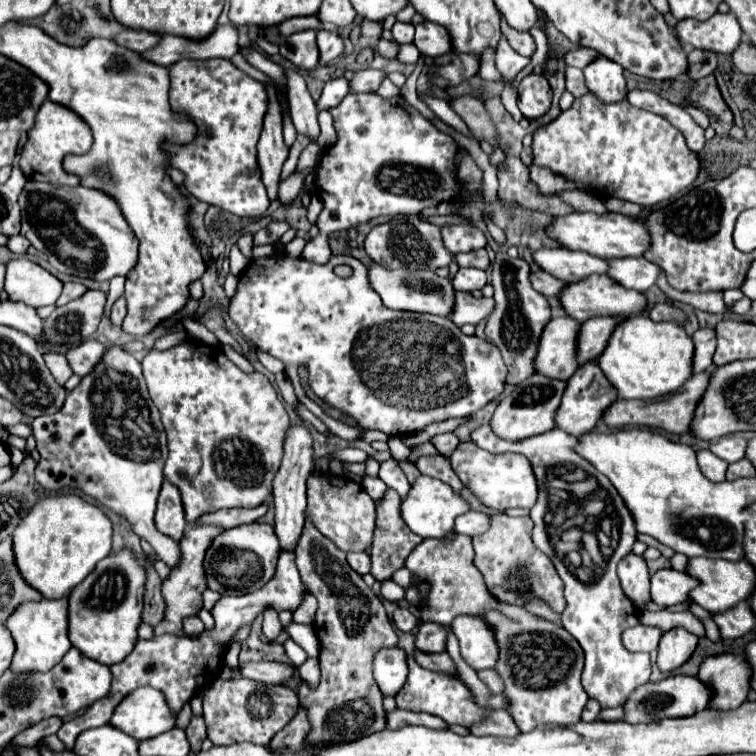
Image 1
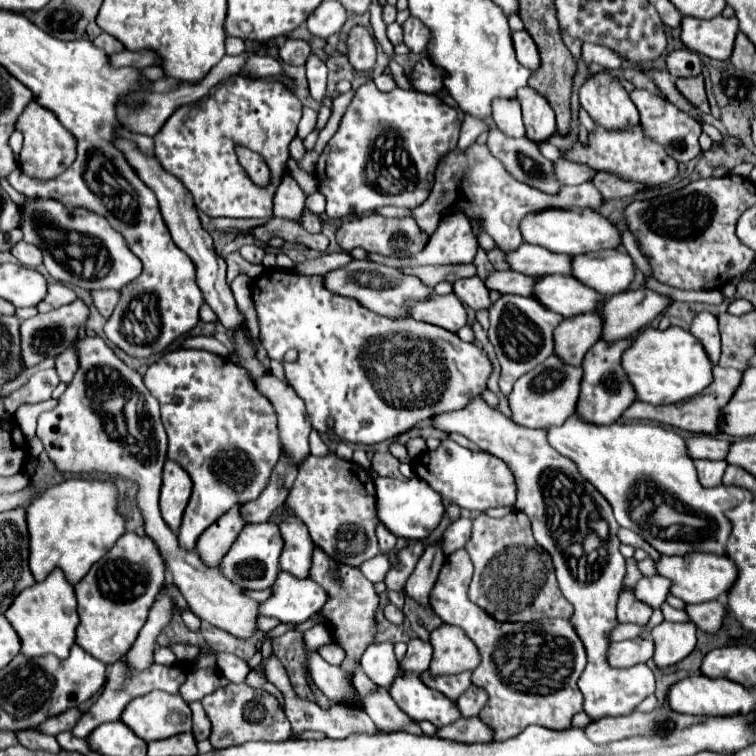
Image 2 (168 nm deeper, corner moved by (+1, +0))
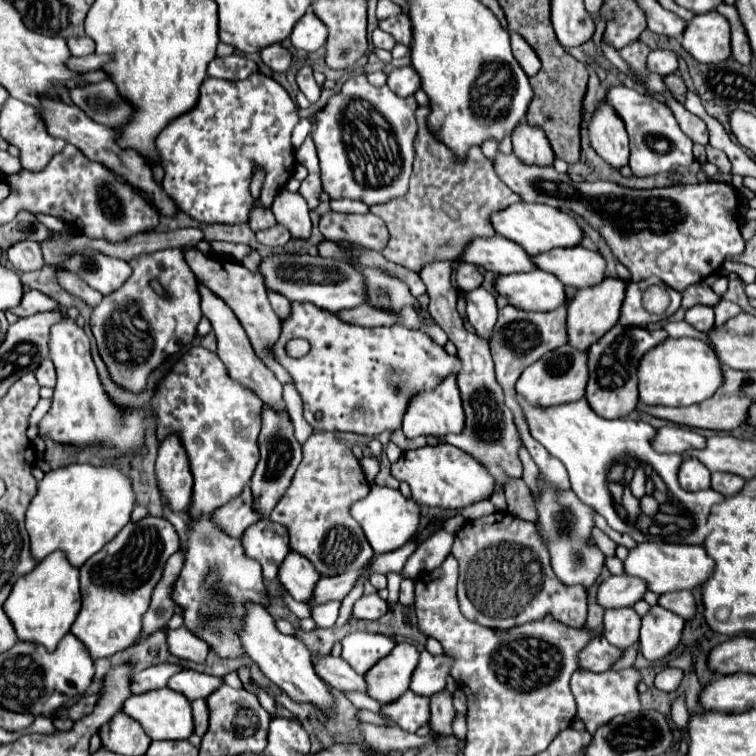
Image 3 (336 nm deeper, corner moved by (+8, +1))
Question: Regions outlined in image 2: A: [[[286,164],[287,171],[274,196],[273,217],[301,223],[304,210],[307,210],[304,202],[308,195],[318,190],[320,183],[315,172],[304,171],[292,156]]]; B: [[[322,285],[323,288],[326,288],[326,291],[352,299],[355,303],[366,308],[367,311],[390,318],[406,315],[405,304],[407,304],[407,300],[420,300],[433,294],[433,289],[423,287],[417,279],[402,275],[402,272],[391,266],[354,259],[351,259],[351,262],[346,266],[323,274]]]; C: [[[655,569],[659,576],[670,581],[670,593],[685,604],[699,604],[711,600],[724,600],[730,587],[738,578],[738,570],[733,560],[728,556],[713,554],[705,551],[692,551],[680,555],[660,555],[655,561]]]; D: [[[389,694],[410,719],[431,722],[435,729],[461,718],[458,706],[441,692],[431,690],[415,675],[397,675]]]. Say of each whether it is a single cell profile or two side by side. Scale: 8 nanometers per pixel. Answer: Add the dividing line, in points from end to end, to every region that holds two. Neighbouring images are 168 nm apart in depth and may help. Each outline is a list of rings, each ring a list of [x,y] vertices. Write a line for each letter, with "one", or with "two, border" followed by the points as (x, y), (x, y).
A: two, border (287, 169), (296, 183), (306, 196)
B: one
C: one
D: one

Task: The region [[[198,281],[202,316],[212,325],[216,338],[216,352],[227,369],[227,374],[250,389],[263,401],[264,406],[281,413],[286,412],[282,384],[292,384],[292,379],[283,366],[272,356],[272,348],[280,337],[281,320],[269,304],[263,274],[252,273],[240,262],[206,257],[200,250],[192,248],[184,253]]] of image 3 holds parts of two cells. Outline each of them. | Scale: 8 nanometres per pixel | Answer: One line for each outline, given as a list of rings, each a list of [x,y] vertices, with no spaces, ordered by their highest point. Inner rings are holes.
[[[196,248],[186,251],[184,258],[188,266],[191,267],[192,274],[195,274],[197,281],[207,286],[208,290],[213,291],[233,310],[236,319],[243,325],[257,357],[263,361],[263,364],[274,373],[275,378],[282,384],[292,384],[292,379],[287,370],[284,370],[283,366],[272,356],[273,345],[280,337],[281,320],[275,315],[275,311],[269,304],[263,274],[252,273],[245,266],[243,267],[240,262],[230,259],[223,260],[214,255],[206,257]]]
[[[197,283],[198,292],[200,295],[200,307],[202,316],[205,316],[212,325],[212,334],[216,338],[216,352],[218,359],[220,359],[227,369],[227,374],[233,379],[243,385],[243,387],[250,389],[263,401],[264,406],[281,413],[286,412],[286,404],[283,398],[282,383],[275,378],[274,373],[269,370],[263,361],[257,357],[251,342],[247,338],[241,322],[236,319],[233,310],[225,304],[219,296],[215,295],[213,291],[208,290],[207,286],[203,283]]]

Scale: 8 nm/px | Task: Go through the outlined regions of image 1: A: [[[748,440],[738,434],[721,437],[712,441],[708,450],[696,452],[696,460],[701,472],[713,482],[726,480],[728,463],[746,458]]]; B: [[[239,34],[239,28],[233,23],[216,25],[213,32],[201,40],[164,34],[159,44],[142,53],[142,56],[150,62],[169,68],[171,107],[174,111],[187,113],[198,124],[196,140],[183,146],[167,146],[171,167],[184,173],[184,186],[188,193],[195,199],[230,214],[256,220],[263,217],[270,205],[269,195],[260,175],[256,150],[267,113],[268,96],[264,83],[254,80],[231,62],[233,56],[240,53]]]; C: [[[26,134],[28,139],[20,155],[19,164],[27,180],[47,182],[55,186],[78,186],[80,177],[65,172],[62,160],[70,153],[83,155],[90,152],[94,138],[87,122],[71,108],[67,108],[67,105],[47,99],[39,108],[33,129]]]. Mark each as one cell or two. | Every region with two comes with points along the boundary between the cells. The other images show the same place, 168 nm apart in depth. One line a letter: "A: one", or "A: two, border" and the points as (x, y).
A: two, border (708, 450), (721, 457), (727, 463)
B: two, border (230, 59), (227, 57), (214, 57), (203, 60), (183, 58), (168, 67)
C: one

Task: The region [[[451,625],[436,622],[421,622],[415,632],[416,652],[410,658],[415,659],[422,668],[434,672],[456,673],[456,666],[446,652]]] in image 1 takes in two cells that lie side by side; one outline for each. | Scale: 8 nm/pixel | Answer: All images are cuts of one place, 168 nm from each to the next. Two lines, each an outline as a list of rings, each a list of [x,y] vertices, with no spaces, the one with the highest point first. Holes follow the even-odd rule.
[[[421,622],[415,632],[416,652],[438,653],[446,651],[451,625],[436,622]]]
[[[446,651],[438,653],[415,652],[410,658],[415,659],[422,668],[428,668],[434,672],[456,673],[456,666]]]

